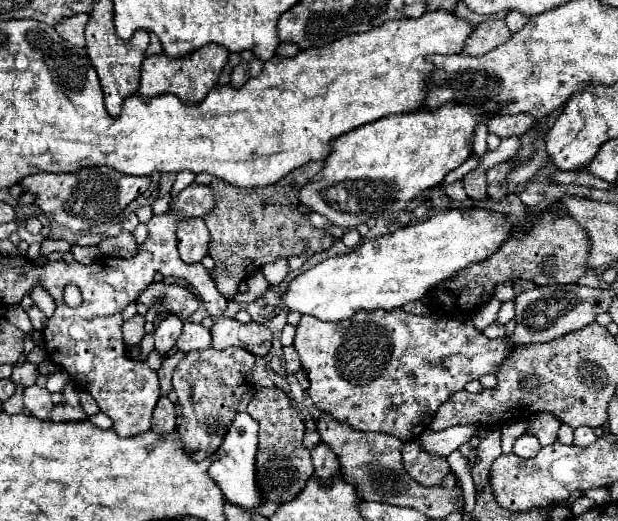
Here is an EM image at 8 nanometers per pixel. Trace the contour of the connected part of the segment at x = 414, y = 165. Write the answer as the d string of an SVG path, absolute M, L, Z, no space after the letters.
M487 102L483 108L471 108L463 104L445 104L433 112L425 110L413 110L397 116L385 116L381 120L375 120L373 124L365 124L361 128L355 128L347 134L341 134L339 138L331 140L331 154L323 160L323 168L315 174L313 180L309 180L299 190L299 202L307 206L309 210L325 216L331 224L345 228L343 242L353 248L359 244L359 232L357 226L367 222L369 218L379 218L383 214L399 212L407 206L409 200L423 194L435 184L441 184L445 174L455 170L463 164L463 160L473 150L473 130L477 122L486 121L488 116L499 110L495 102Z

